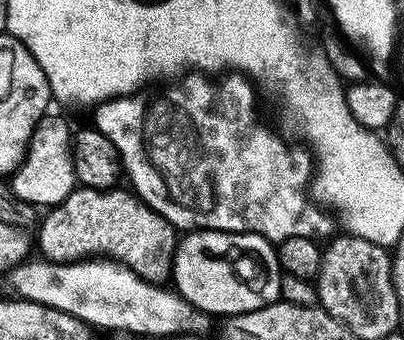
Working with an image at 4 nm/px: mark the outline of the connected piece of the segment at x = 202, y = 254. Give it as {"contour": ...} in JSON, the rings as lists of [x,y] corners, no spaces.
{"contour":[[[220,229],[191,231],[184,237],[175,250],[173,285],[196,310],[234,315],[280,300],[279,254],[272,242],[255,233],[223,233]]]}

